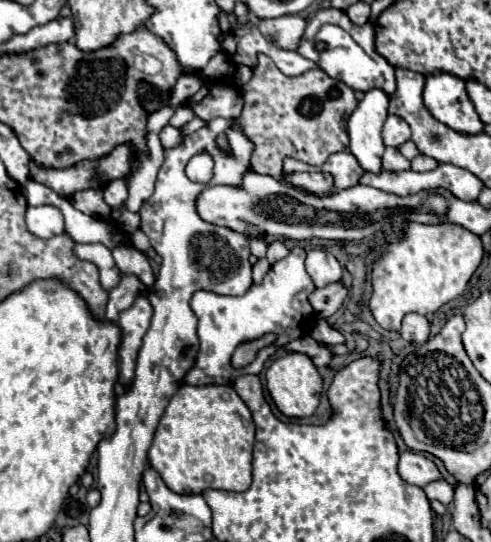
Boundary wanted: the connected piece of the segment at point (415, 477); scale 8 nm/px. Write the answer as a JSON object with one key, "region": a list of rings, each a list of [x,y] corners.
{"region":[[[402,452],[400,462],[398,462],[398,474],[402,476],[404,482],[414,484],[414,486],[426,486],[428,482],[440,480],[440,472],[434,466],[432,460],[428,460],[422,454],[416,452]]]}

